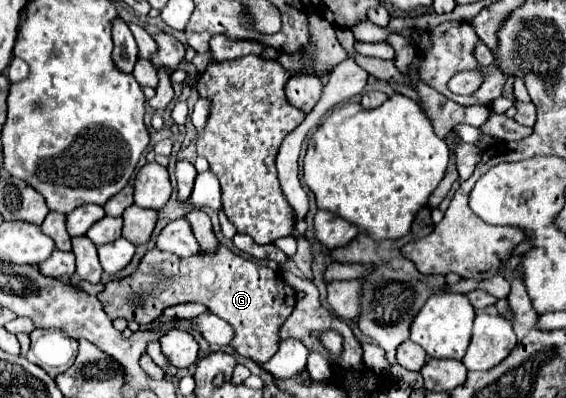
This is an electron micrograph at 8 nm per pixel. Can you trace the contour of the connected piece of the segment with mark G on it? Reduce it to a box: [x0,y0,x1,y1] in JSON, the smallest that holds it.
[97,245,295,363]

